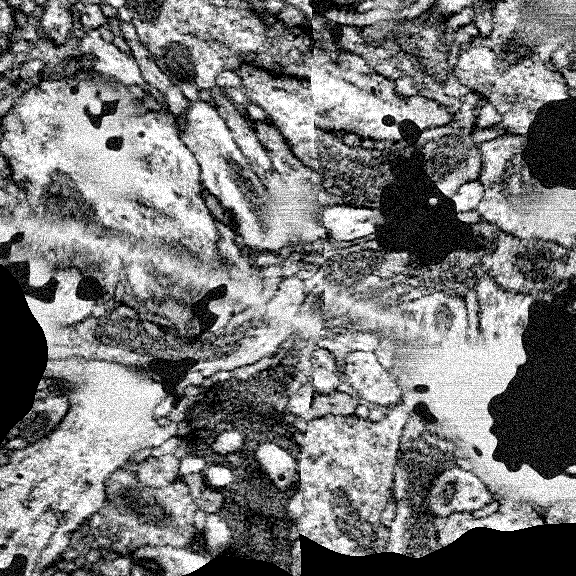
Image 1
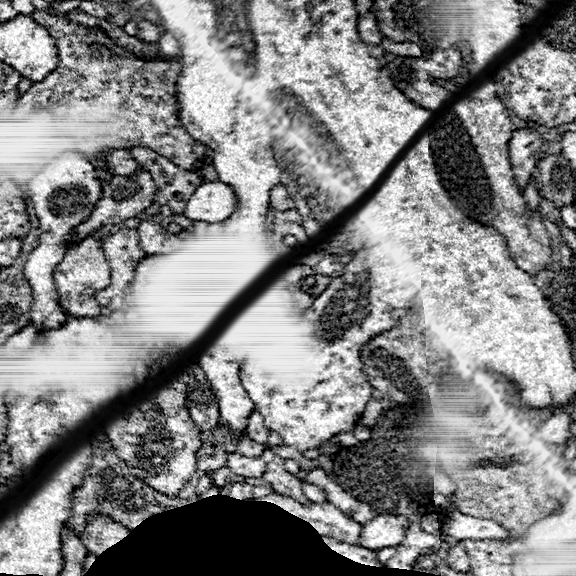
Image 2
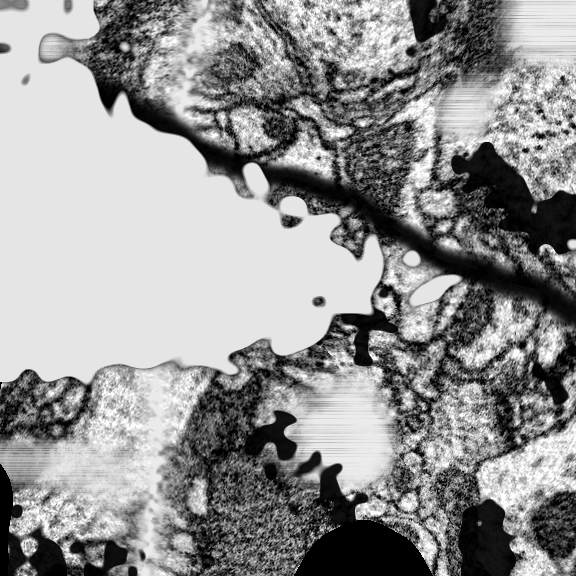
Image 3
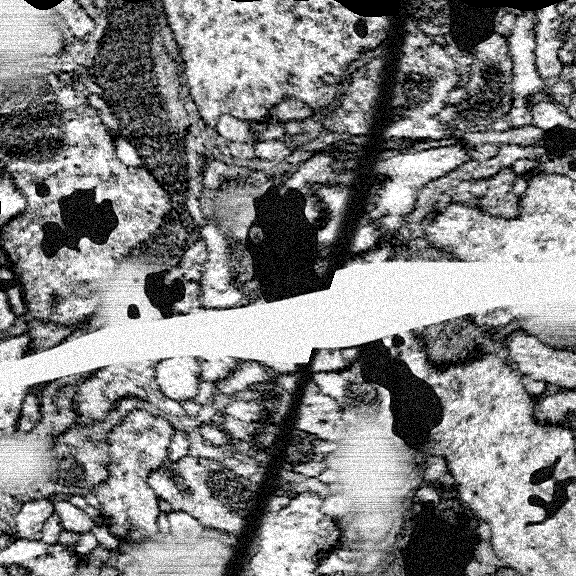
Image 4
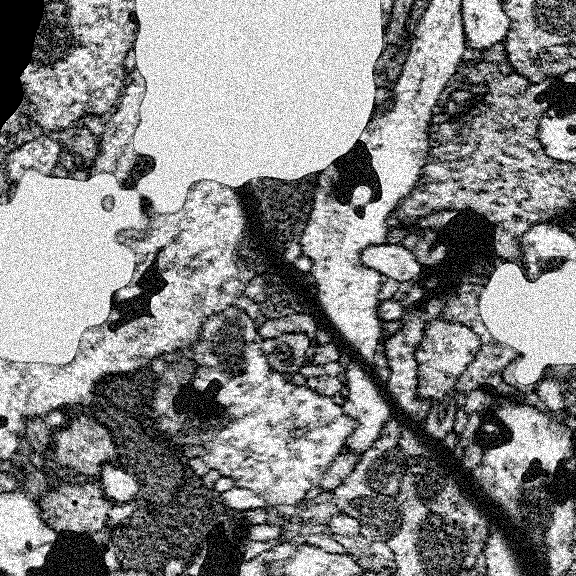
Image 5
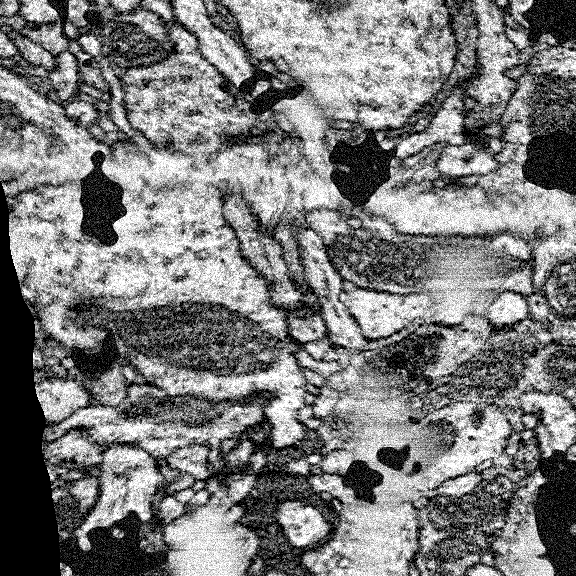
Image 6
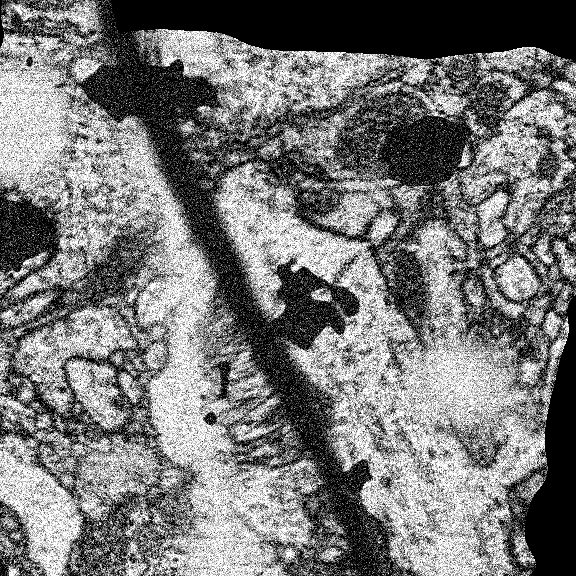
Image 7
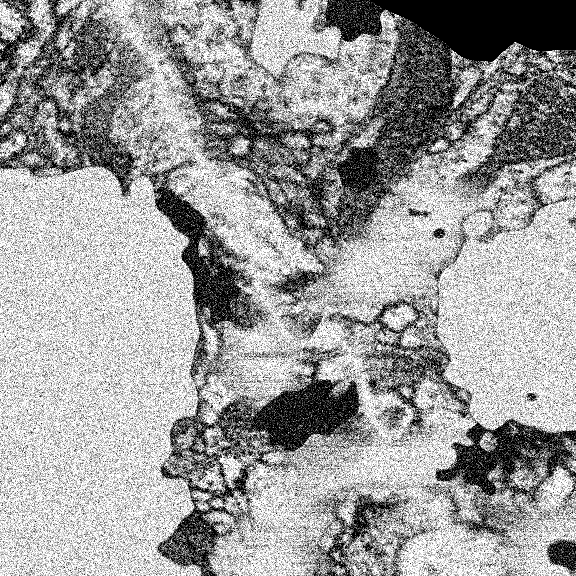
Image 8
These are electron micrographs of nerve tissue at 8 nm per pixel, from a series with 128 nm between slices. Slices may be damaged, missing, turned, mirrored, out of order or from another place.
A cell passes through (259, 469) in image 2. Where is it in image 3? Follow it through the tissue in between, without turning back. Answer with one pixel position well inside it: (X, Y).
(410, 502)

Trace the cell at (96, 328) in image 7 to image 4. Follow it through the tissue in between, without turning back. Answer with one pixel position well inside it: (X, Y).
(129, 509)

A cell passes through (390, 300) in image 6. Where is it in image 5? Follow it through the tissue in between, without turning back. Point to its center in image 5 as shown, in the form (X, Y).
(391, 311)

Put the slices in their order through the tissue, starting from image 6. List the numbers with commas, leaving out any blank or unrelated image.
6, 1, 8, 4, 3, 7, 5, 2

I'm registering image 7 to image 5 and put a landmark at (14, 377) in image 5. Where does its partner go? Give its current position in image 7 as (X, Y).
(482, 561)

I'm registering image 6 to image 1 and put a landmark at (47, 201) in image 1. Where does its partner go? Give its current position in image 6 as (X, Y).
(63, 317)

